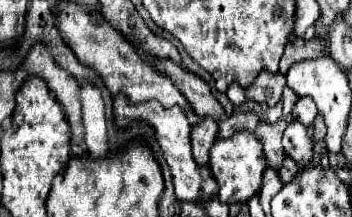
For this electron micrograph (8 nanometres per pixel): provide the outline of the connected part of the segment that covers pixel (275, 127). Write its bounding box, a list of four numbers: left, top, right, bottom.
[253,121,287,169]

